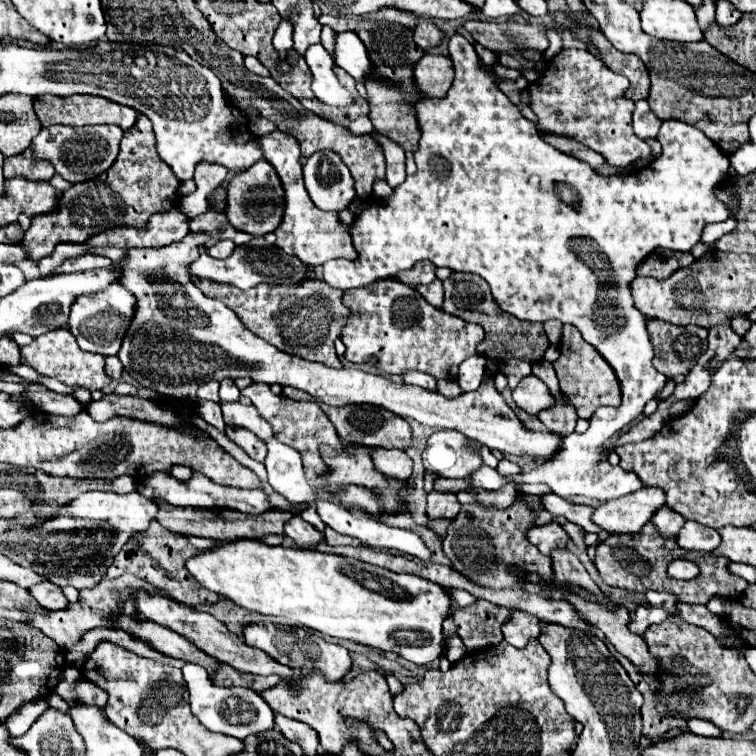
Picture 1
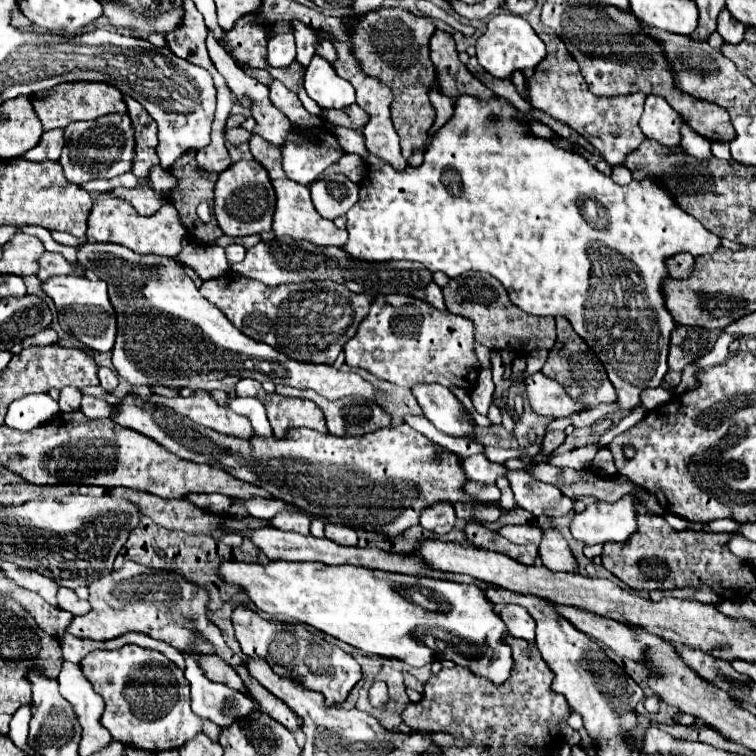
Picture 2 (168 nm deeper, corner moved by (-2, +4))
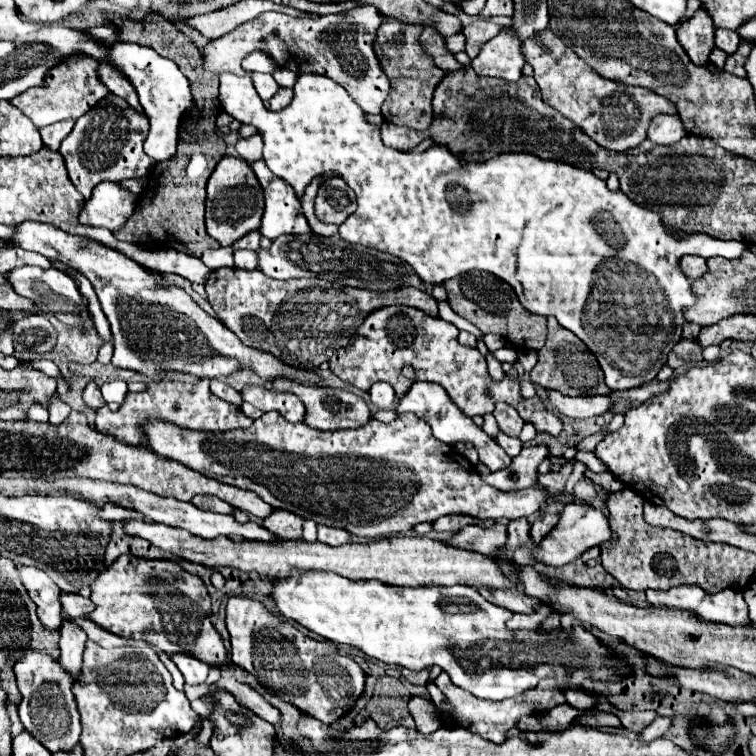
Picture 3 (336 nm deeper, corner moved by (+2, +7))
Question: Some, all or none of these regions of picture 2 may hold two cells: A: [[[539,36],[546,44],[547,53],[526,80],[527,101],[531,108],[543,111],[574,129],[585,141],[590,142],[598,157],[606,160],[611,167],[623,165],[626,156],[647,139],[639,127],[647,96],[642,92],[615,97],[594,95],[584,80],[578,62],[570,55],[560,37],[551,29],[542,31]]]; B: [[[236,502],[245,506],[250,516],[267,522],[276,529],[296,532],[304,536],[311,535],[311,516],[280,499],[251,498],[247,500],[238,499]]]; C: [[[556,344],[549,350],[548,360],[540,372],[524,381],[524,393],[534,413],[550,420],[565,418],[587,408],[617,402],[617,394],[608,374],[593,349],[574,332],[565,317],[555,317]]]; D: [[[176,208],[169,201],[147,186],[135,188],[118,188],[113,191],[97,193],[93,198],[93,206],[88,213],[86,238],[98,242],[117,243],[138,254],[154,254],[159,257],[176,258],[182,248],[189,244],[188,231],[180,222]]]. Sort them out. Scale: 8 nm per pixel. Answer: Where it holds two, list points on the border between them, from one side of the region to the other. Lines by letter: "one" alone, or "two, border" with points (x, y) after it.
A: one
B: two, border (295, 509), (280, 510), (267, 522)
C: two, border (538, 372), (553, 378), (575, 401), (579, 401), (586, 408)
D: two, border (112, 191), (127, 201), (141, 215), (154, 214), (164, 199)

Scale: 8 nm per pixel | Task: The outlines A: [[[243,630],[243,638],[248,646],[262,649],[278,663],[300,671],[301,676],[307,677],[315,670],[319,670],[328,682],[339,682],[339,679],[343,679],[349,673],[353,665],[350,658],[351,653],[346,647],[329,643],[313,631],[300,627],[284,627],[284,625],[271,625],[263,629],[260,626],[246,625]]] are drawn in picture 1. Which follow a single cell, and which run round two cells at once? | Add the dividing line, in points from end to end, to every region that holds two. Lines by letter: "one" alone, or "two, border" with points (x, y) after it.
A: one

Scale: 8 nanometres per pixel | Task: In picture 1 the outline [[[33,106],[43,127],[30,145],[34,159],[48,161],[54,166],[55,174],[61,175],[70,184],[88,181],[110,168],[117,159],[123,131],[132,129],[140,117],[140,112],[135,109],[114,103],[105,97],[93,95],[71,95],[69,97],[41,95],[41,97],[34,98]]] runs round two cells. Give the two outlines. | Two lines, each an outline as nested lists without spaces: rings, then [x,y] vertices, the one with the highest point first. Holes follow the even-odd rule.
[[[41,95],[41,97],[34,98],[33,106],[43,128],[56,124],[70,126],[113,124],[126,131],[132,129],[140,117],[140,112],[135,109],[114,103],[105,97],[93,95],[71,95],[69,97]]]
[[[113,124],[97,125],[51,125],[43,128],[30,145],[34,159],[48,161],[54,166],[55,174],[61,175],[70,184],[88,181],[101,175],[115,163],[123,130]]]

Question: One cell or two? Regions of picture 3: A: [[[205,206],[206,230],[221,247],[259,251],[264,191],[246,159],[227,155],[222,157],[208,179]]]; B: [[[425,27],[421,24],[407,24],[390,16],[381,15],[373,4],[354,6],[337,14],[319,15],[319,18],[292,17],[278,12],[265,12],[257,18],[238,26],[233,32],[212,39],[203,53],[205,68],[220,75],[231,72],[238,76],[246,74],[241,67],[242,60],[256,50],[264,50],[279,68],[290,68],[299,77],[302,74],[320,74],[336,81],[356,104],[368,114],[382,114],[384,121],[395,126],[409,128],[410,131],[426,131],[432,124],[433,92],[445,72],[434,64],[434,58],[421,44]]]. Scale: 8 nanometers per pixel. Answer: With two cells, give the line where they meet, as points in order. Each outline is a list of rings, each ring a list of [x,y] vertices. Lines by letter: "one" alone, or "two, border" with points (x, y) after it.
A: two, border (258, 230), (248, 231), (230, 246)
B: two, border (382, 15), (372, 43), (379, 66), (390, 84), (381, 113)

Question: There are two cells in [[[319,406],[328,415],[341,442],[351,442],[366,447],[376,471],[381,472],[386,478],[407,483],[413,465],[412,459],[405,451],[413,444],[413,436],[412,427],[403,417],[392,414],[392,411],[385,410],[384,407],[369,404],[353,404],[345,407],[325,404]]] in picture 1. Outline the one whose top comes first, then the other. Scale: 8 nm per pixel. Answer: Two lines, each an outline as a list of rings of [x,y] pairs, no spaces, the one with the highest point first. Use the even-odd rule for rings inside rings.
[[[325,404],[319,406],[328,415],[343,443],[351,442],[362,447],[385,447],[385,449],[400,449],[400,451],[406,451],[413,444],[412,427],[403,417],[392,414],[392,411],[385,410],[384,407],[369,404],[353,404],[345,407]]]
[[[367,446],[366,449],[369,450],[376,471],[381,472],[382,476],[407,483],[413,465],[405,451],[373,446]]]

